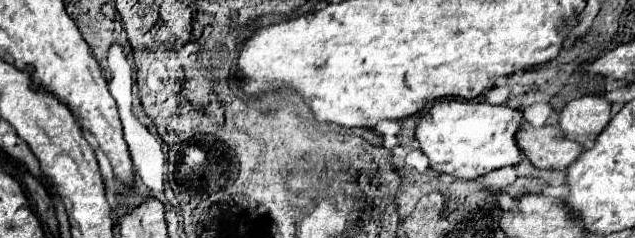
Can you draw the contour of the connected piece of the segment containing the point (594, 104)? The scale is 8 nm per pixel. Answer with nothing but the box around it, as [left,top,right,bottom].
[559,94,611,146]

